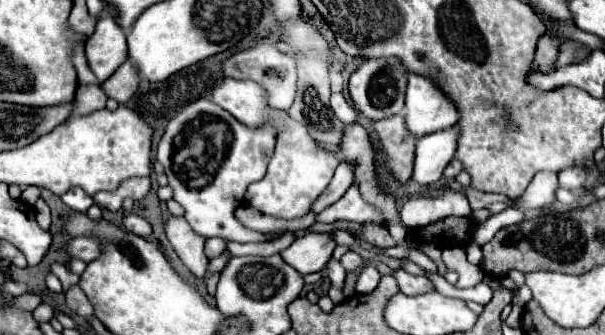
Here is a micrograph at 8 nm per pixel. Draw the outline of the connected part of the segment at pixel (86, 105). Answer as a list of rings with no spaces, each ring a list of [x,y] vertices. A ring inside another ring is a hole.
[[[79,85],[79,89],[77,89],[77,107],[75,107],[73,115],[93,113],[97,109],[103,109],[105,103],[107,103],[107,95],[105,95],[105,91],[101,91],[101,87],[97,87],[97,85]]]

